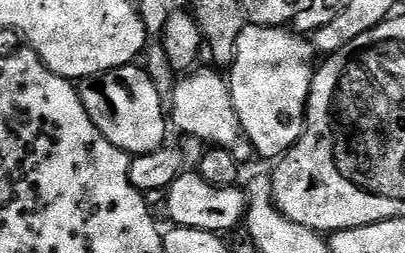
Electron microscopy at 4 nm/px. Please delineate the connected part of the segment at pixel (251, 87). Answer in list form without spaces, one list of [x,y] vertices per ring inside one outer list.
[[[245,23],[242,34],[238,34],[236,60],[230,66],[234,110],[241,120],[242,130],[253,144],[255,155],[260,158],[286,155],[304,133],[314,75],[308,59],[314,56],[314,49],[305,37],[303,40],[288,31],[292,30]]]

